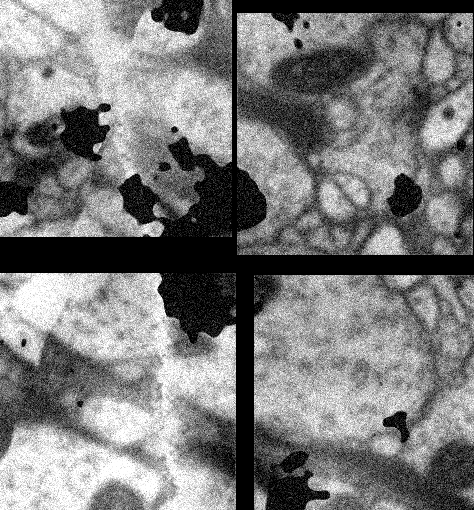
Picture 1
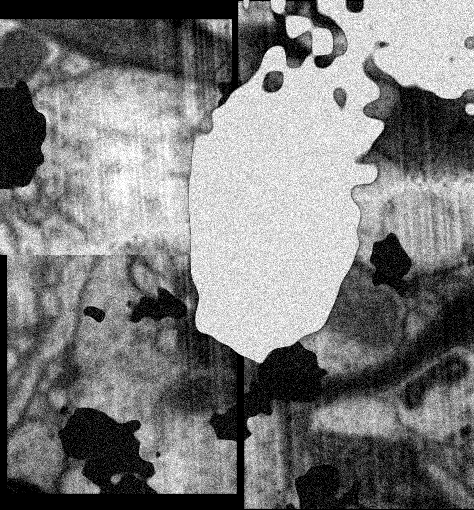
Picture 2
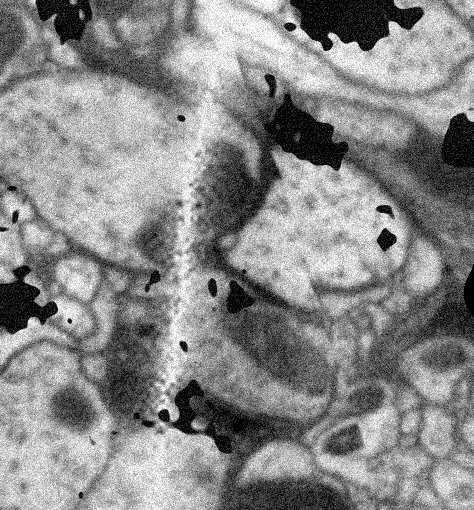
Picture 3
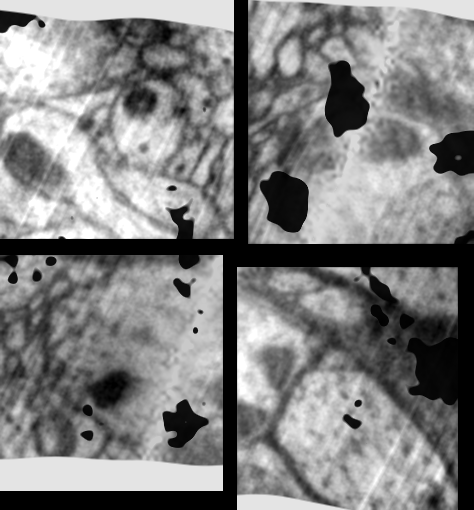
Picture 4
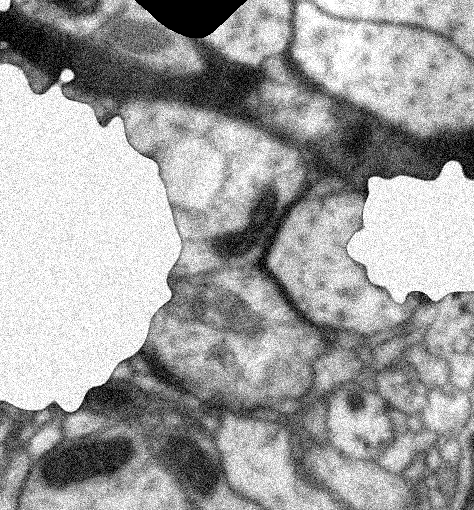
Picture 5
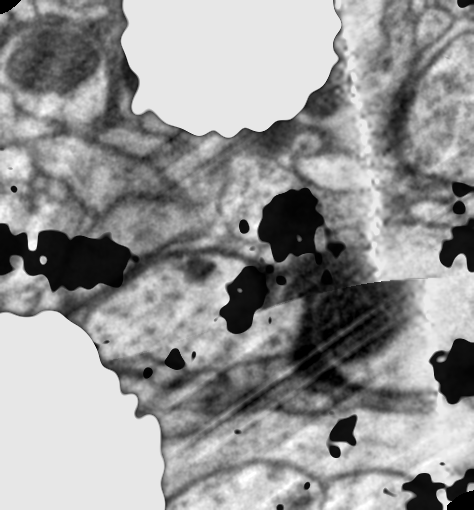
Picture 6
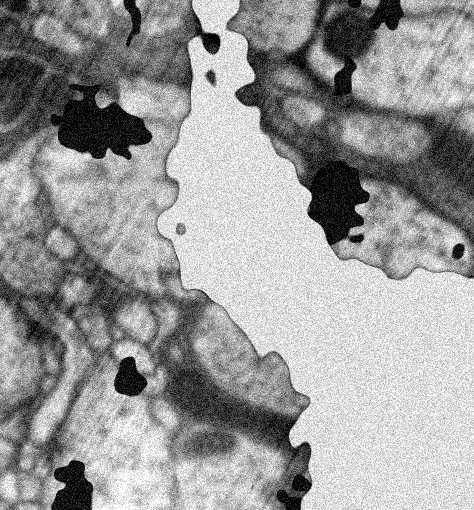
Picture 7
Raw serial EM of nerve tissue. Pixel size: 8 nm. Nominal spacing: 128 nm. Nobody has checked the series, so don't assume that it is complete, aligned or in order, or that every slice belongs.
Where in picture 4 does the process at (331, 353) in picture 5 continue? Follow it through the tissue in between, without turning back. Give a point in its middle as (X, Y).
(125, 59)

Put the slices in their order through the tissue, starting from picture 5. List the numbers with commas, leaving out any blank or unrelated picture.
5, 4, 1, 2, 7, 3, 6

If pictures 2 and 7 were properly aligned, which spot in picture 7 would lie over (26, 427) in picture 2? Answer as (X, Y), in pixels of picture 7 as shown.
(14, 509)

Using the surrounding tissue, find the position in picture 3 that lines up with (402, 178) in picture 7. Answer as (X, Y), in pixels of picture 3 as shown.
(359, 153)

